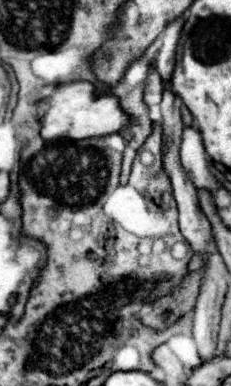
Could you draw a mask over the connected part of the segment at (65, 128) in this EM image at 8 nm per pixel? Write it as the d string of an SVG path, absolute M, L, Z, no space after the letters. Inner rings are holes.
M92 82L62 84L56 88L52 96L44 98L44 102L48 108L42 112L40 122L42 122L42 138L46 140L58 140L58 138L82 140L92 136L118 134L132 122L132 116L120 106L120 98L110 92L98 94Z

